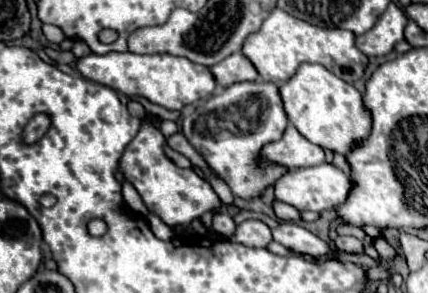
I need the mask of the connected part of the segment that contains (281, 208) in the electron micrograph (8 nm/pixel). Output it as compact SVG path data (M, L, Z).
M274 202L274 212L280 220L298 220L298 210L288 206L288 204L282 204L282 202Z

